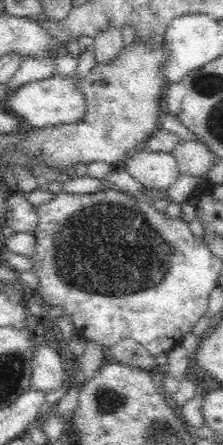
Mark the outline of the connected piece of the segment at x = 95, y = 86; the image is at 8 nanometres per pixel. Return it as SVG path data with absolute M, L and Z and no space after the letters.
M136 40L134 46L125 46L121 55L111 64L96 64L86 78L79 78L79 86L83 90L87 102L87 115L82 122L69 125L53 126L46 129L35 129L28 135L28 140L22 142L20 147L26 153L42 155L42 162L34 168L50 165L54 169L64 169L70 172L73 163L85 165L92 162L106 162L115 164L123 159L123 155L131 148L141 147L150 135L160 127L163 115L163 103L158 100L163 97L166 84L162 77L162 64L166 58L164 44L160 43L155 49L146 49L142 41Z

